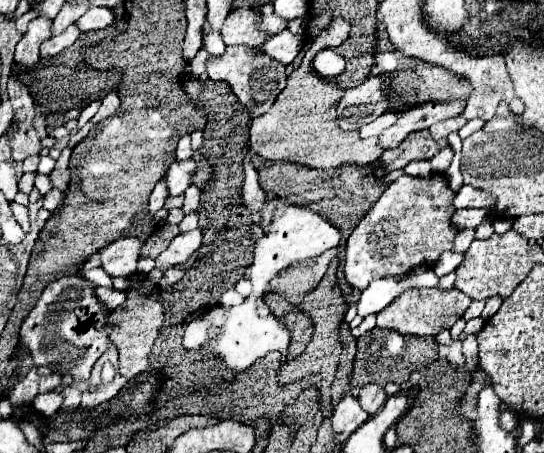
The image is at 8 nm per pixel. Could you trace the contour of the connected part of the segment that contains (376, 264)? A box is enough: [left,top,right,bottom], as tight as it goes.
[344,174,456,290]

